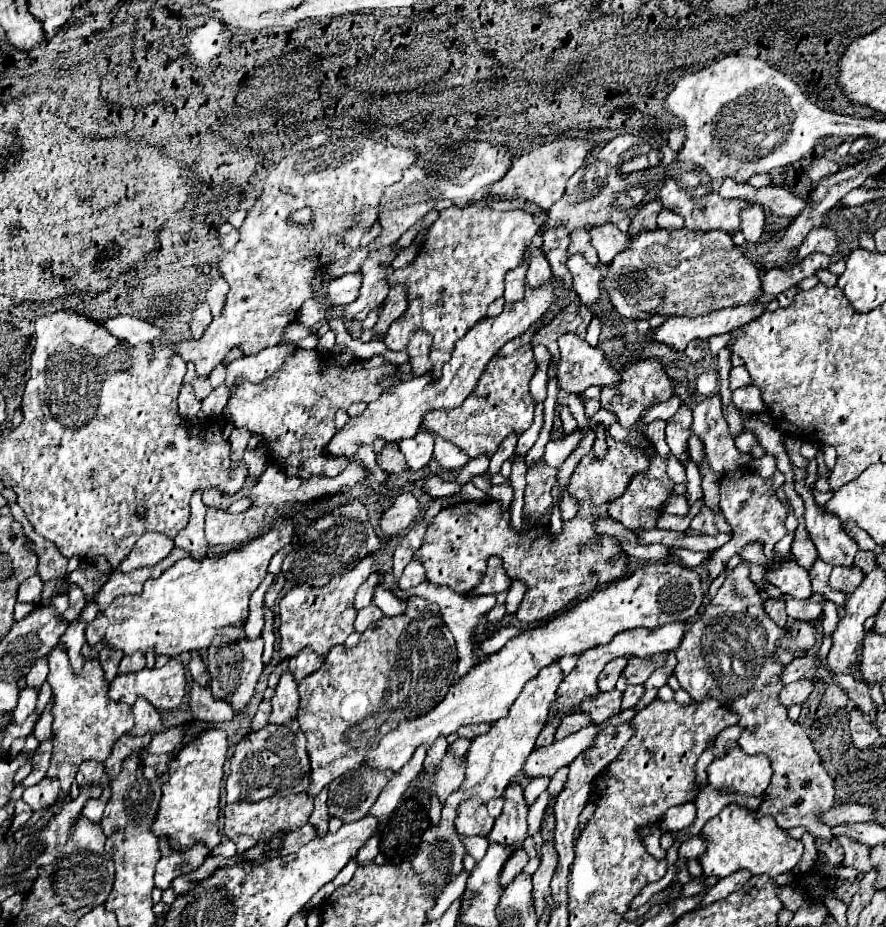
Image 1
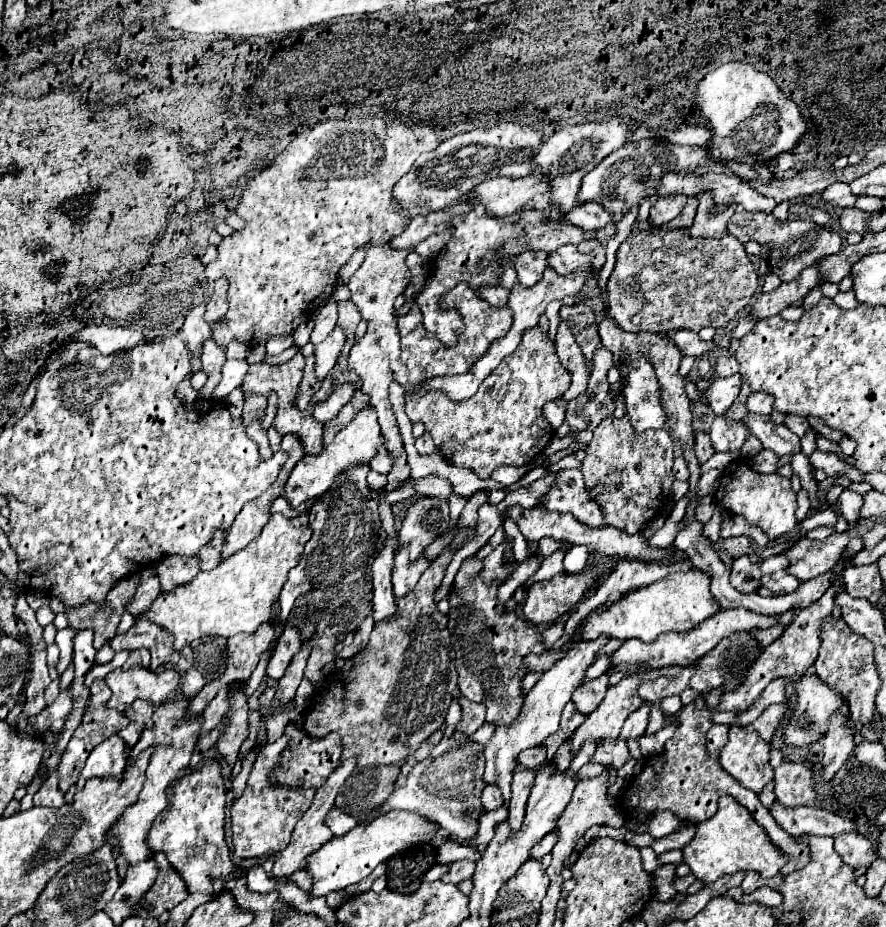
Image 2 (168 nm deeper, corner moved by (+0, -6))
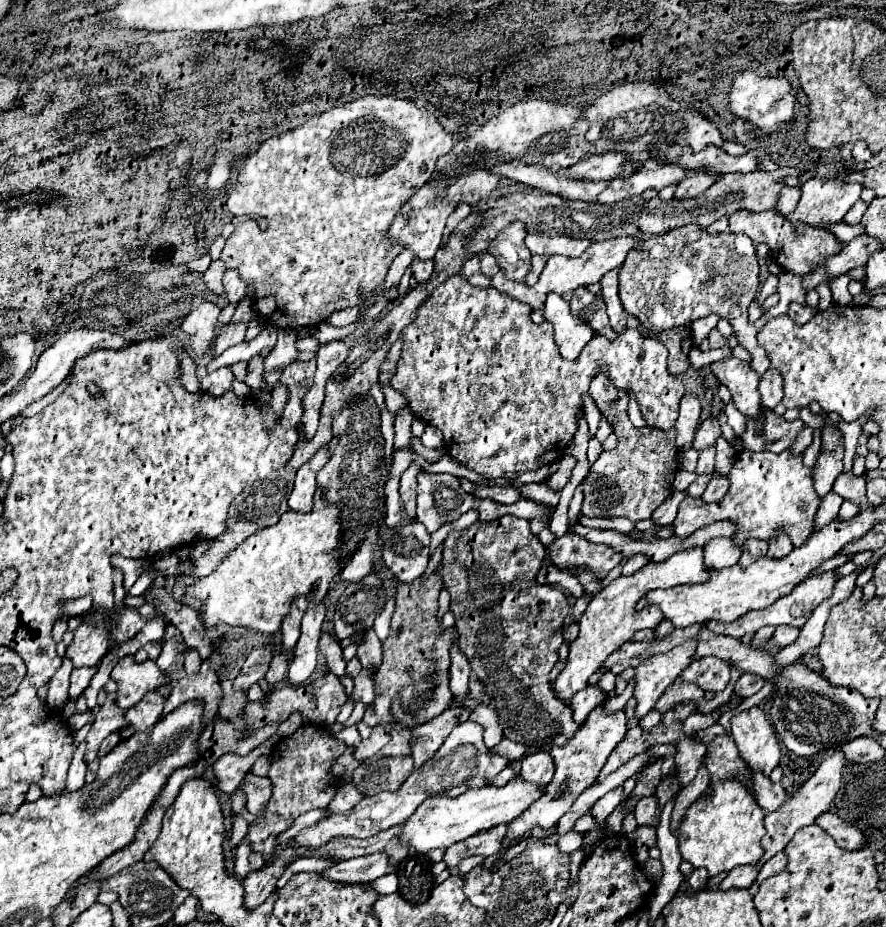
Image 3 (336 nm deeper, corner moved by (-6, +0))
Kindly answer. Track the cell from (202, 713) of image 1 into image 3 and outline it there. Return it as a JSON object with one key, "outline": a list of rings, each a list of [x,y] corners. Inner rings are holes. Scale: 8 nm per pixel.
{"outline":[[[186,650],[186,654],[184,654],[184,670],[186,670],[186,674],[196,674],[196,670],[200,670],[200,664],[202,664],[202,658],[200,658],[200,654],[196,652],[196,650]]]}

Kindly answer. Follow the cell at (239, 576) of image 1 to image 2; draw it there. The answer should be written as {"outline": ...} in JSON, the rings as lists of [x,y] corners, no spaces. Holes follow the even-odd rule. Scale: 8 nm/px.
{"outline":[[[308,512],[292,518],[272,514],[270,522],[246,548],[220,562],[214,570],[200,572],[190,584],[174,592],[162,592],[142,616],[172,632],[176,638],[174,648],[178,650],[204,636],[230,638],[240,632],[252,634],[260,624],[270,622],[272,606],[278,602],[288,572],[298,564],[304,544],[310,538],[312,528],[308,526]]]}

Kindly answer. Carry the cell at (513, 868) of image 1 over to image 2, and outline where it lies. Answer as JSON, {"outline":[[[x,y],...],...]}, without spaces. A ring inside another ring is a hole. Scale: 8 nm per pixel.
{"outline":[[[552,830],[550,834],[546,834],[534,848],[532,848],[532,854],[530,854],[530,858],[534,858],[534,860],[540,860],[542,856],[546,856],[546,854],[550,854],[550,850],[554,848],[554,844],[556,844],[556,840],[558,840],[558,832],[556,830]]]}

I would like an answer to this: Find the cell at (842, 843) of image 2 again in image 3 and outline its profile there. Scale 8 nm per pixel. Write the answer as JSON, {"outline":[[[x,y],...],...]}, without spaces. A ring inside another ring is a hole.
{"outline":[[[834,812],[820,814],[816,818],[816,824],[826,828],[828,834],[832,834],[832,838],[836,840],[836,844],[844,850],[858,850],[858,848],[864,848],[868,844],[868,838],[864,836],[862,830],[858,830],[854,824],[842,820]]]}

